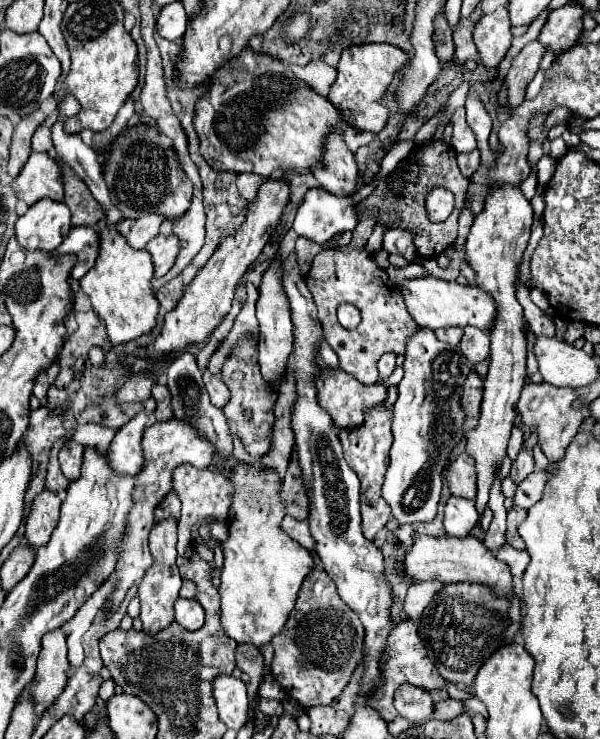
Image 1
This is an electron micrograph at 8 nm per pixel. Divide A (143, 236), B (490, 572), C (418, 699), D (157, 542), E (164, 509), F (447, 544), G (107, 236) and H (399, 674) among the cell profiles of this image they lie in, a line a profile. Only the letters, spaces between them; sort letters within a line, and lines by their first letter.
A
B F
C
D
E
G
H

